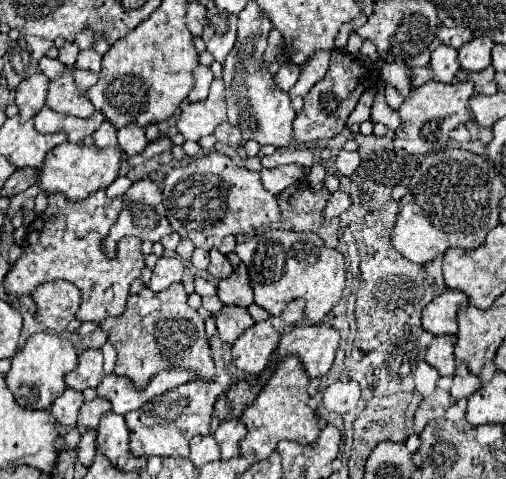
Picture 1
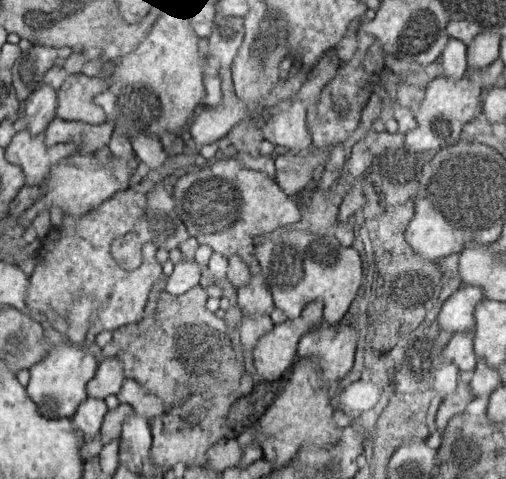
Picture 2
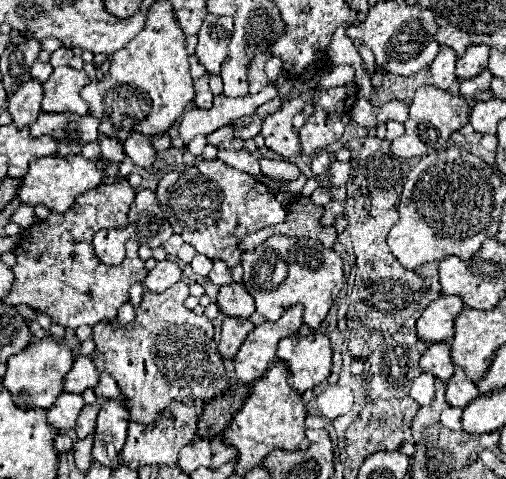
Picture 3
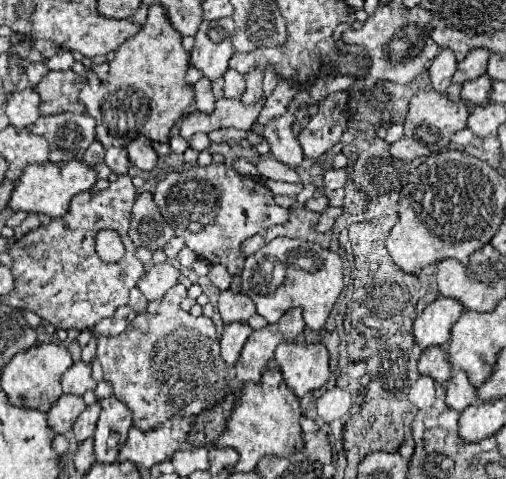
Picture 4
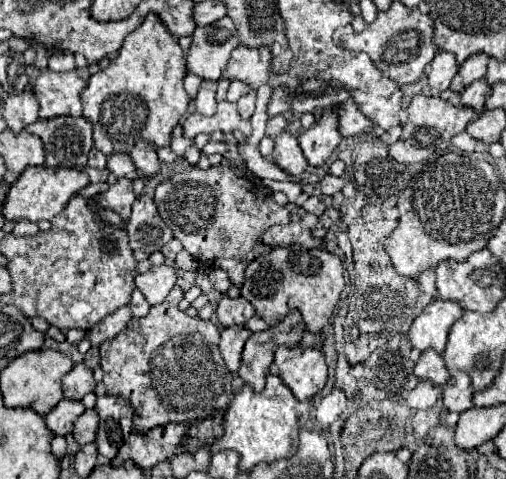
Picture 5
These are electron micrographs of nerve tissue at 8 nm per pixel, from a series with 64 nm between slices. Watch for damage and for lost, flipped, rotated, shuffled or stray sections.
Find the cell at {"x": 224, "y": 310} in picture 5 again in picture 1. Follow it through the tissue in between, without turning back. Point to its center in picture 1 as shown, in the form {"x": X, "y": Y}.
{"x": 235, "y": 291}

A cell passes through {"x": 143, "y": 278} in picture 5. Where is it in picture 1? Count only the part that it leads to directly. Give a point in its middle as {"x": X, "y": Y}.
{"x": 169, "y": 270}

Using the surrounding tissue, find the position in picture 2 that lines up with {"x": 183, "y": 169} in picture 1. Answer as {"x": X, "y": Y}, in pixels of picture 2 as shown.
{"x": 197, "y": 172}

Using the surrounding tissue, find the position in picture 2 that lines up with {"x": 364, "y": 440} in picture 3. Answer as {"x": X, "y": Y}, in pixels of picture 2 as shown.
{"x": 388, "y": 436}

